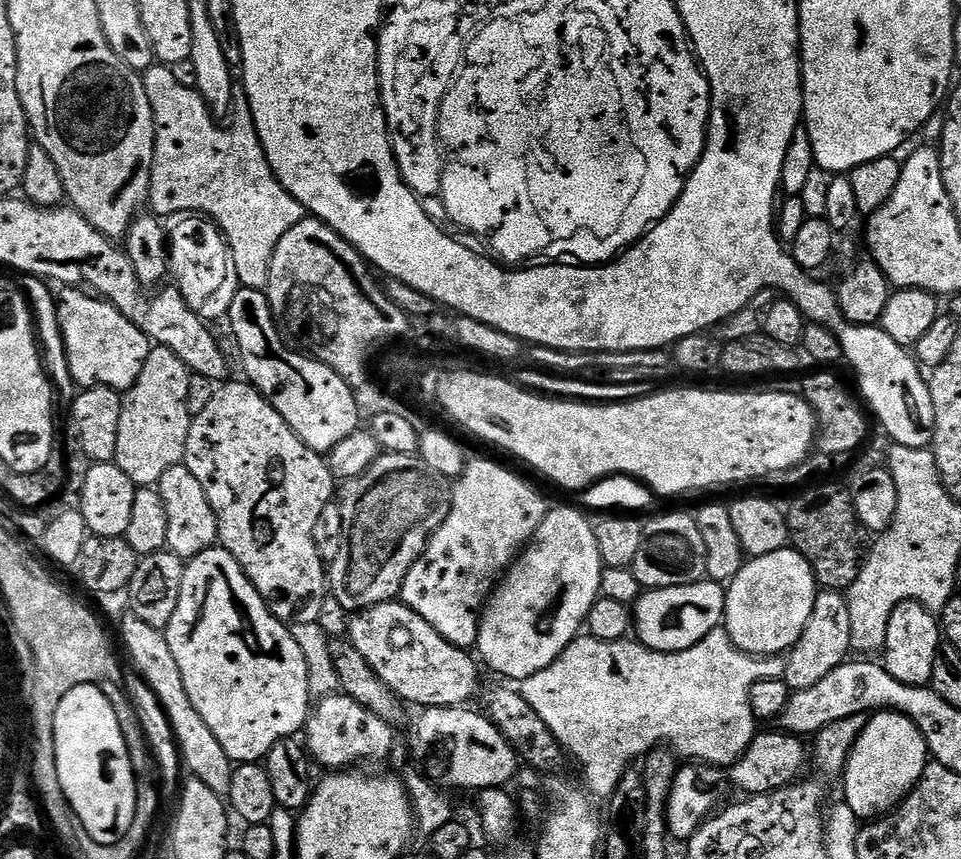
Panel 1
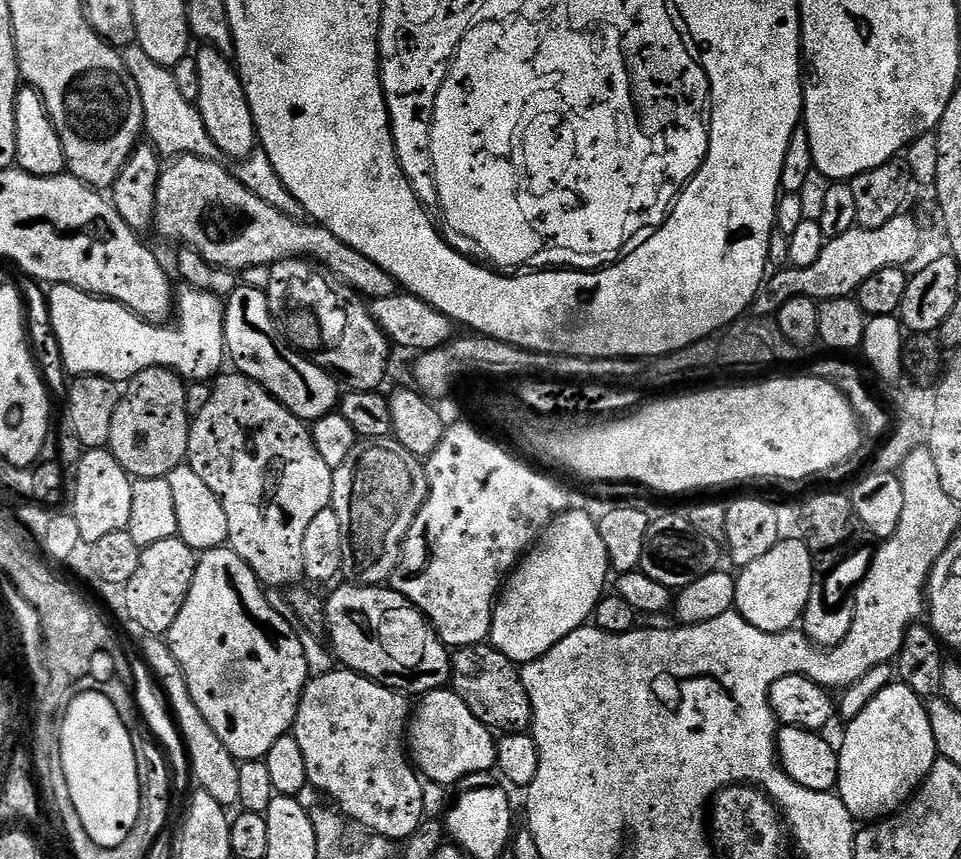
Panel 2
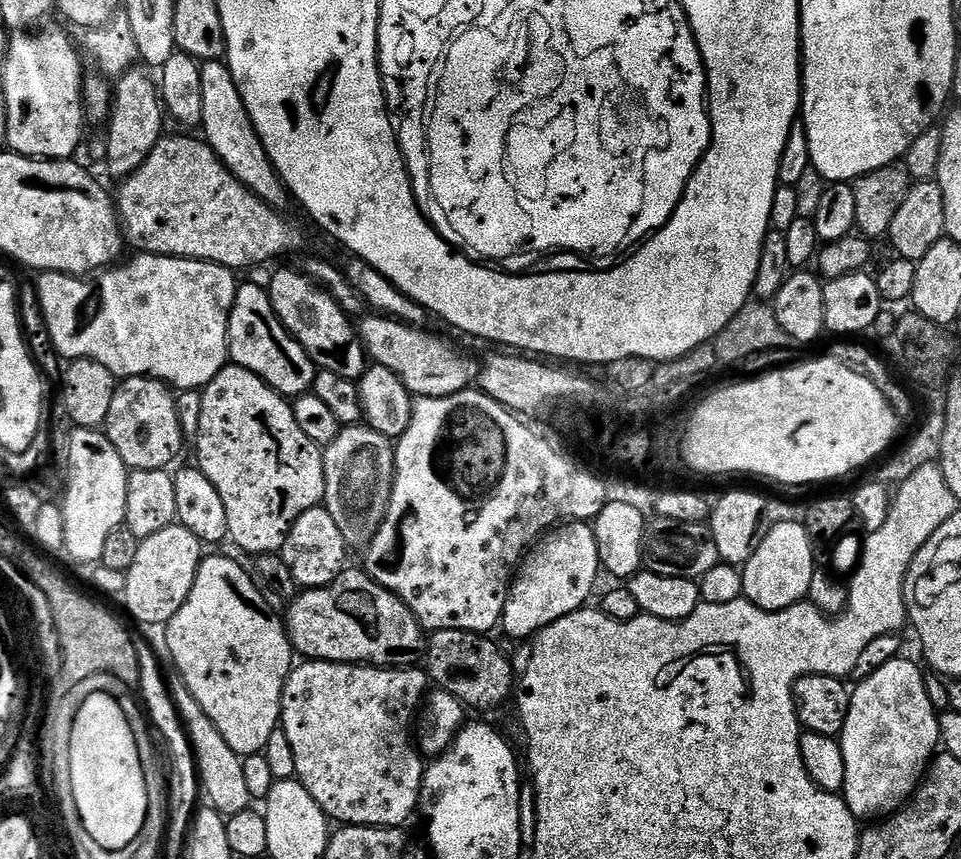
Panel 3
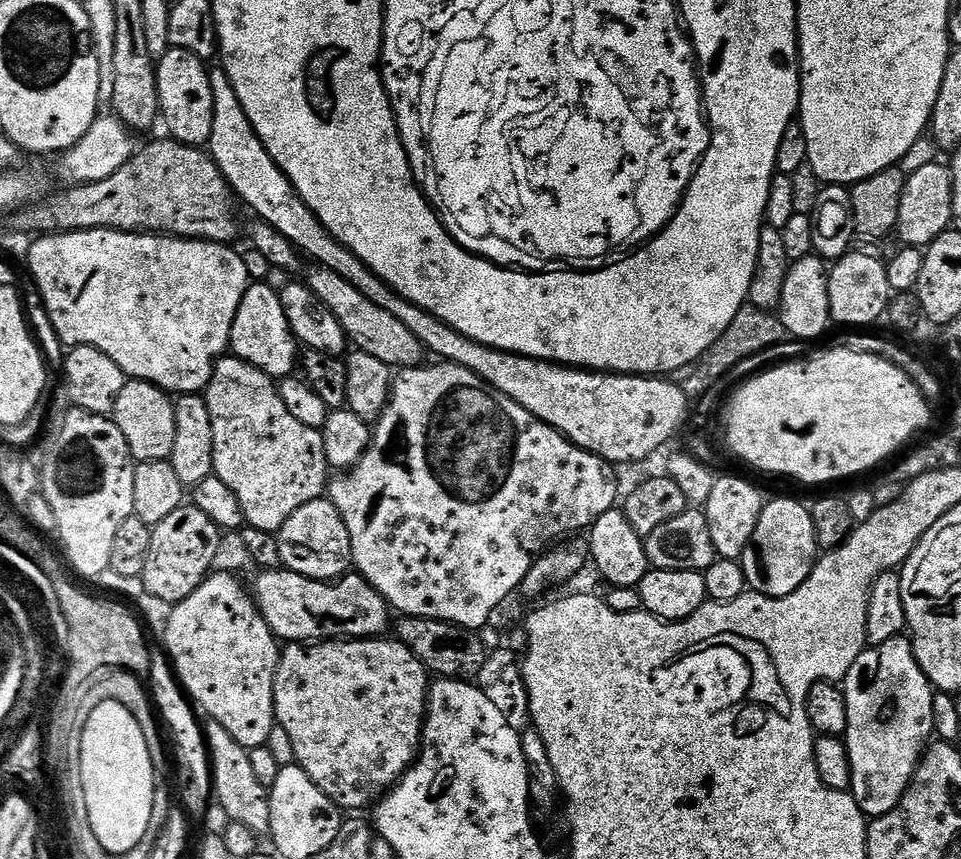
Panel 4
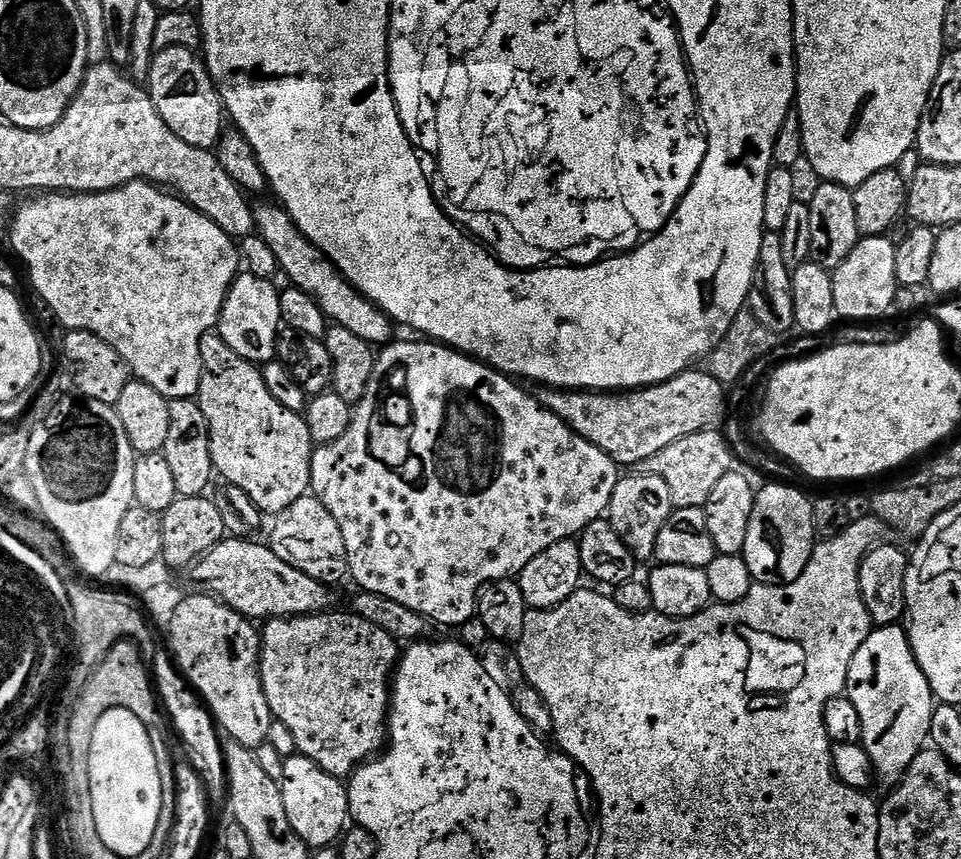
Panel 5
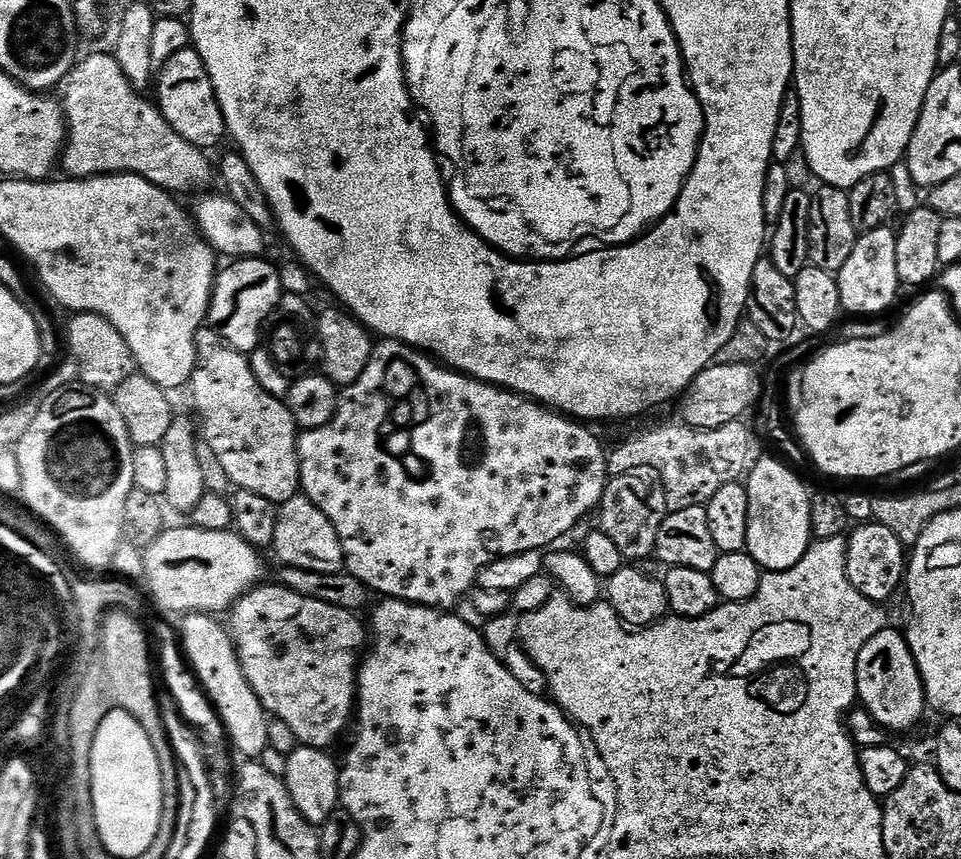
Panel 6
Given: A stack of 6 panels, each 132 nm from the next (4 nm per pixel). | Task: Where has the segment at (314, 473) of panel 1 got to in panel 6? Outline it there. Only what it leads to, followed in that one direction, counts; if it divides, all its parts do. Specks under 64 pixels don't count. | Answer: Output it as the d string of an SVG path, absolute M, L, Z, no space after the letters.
M207 326L196 336L196 369L190 381L202 438L214 450L222 470L236 488L254 490L282 505L300 492L300 459L296 453L298 425L287 403L262 390L254 378L251 359L234 351Z

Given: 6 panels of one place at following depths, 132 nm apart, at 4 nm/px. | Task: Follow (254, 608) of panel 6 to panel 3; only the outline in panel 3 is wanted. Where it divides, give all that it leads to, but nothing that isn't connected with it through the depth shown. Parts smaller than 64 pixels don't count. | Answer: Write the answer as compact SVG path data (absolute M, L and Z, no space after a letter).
M308 660L293 667L282 694L280 703L280 728L290 738L290 746L294 750L294 766L296 779L306 790L310 790L310 798L322 806L322 810L333 821L341 825L361 824L371 828L399 828L407 825L412 815L417 815L420 807L420 791L424 785L425 761L422 759L417 745L414 743L414 721L422 707L422 701L430 688L430 677L423 667L411 668L374 668L371 664L335 664L329 660Z

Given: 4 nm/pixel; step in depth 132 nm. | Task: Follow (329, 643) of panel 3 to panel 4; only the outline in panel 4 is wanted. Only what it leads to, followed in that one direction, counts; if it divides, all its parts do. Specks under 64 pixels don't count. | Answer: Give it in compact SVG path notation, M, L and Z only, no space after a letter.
M264 570L256 580L254 599L277 641L310 644L321 640L370 640L389 631L388 604L359 574L345 574L331 582L311 580L289 570Z

